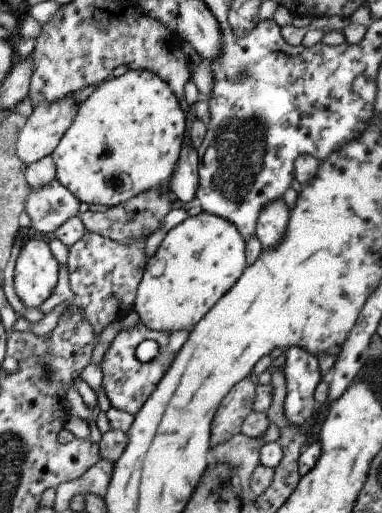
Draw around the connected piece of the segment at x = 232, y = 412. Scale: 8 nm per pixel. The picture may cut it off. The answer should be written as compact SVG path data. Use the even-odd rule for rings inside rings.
M252 375L241 379L219 405L211 425L211 447L229 441L241 432L245 417L253 412L257 379Z

